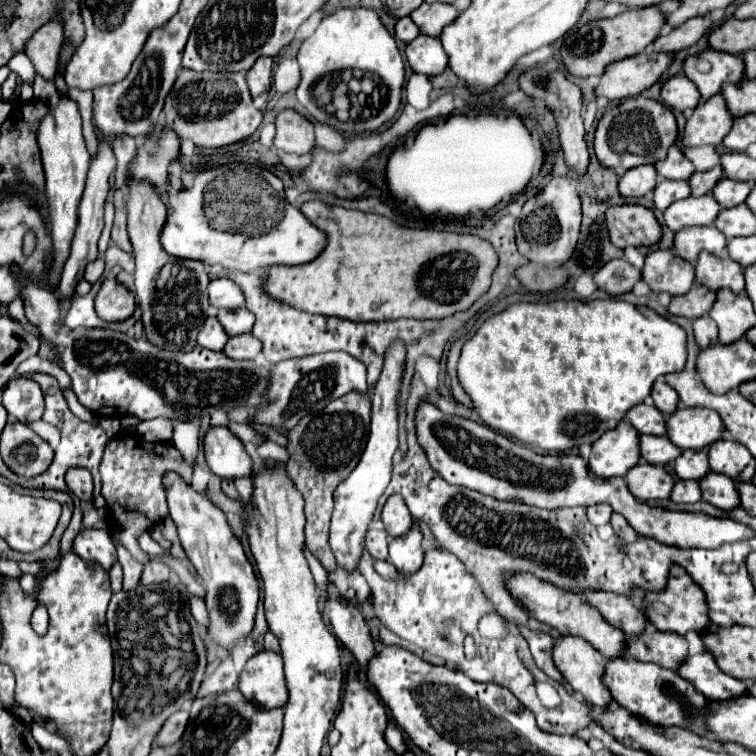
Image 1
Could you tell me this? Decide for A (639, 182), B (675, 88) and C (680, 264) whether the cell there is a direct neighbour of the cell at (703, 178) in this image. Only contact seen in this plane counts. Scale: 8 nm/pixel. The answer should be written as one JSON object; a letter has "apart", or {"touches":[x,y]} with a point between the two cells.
{"A":"apart","B":"apart","C":"apart"}

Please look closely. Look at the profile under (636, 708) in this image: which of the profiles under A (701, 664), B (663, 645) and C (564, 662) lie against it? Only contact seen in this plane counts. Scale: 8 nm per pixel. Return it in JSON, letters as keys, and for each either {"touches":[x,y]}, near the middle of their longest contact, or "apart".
{"A":{"touches":[691,684]},"B":{"touches":[651,662]},"C":{"touches":[603,682]}}

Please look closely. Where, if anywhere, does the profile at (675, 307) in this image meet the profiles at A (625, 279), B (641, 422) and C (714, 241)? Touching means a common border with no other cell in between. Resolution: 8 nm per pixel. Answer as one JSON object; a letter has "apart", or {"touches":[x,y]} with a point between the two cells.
{"A":"apart","B":"apart","C":"apart"}

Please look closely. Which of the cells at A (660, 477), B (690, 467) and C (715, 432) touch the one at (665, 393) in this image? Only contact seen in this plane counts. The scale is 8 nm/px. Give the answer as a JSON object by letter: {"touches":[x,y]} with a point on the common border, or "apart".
{"A":"apart","B":"apart","C":{"touches":[671,412]}}

